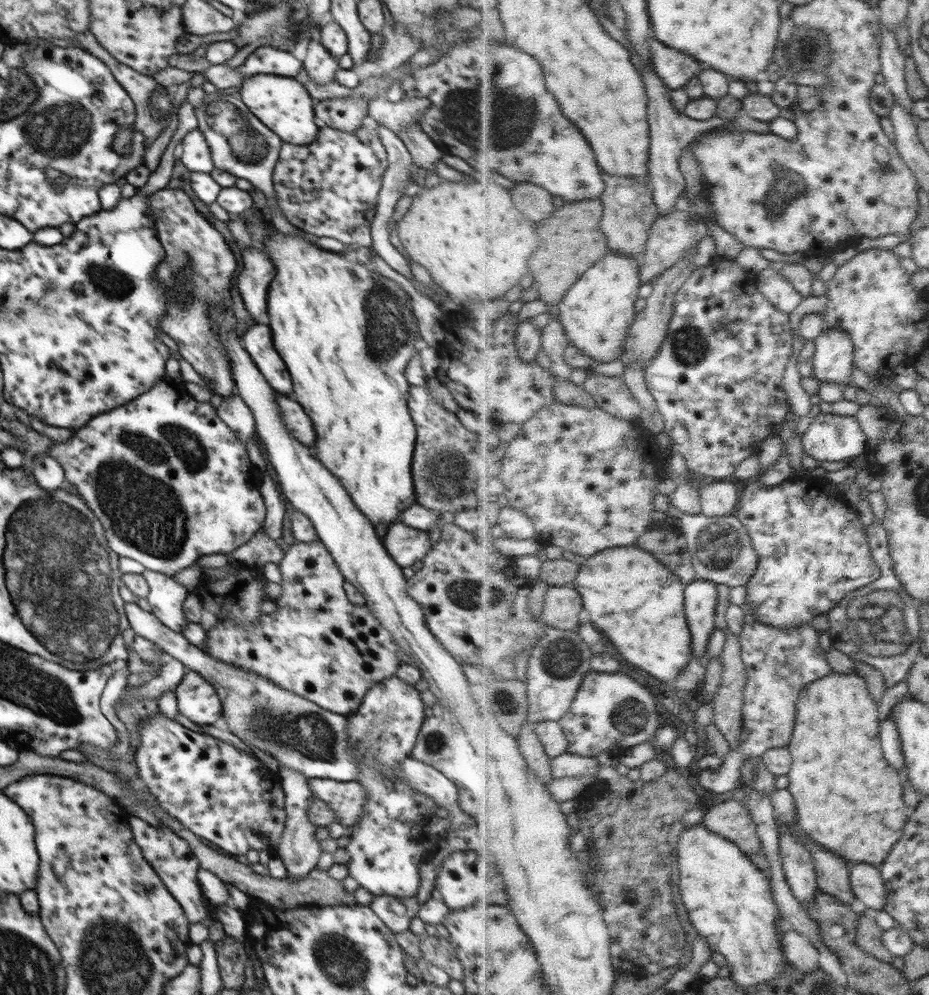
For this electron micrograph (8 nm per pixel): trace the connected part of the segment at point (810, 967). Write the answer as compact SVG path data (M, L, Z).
M790 930L785 934L783 938L783 944L785 944L785 954L788 961L792 965L796 965L801 972L816 972L820 970L820 952L818 948L814 946L813 940L809 936L804 936L799 930Z

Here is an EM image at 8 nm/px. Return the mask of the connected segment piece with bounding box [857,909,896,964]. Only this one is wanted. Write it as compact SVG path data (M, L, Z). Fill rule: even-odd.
M870 909L860 914L861 920L857 941L864 951L884 962L895 962L895 954L884 942L885 930L876 922L876 913Z

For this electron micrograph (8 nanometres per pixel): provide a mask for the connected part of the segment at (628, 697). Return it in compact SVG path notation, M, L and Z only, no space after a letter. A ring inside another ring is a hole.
M593 670L584 678L572 708L562 718L560 724L570 741L569 752L592 757L602 752L617 754L621 748L632 748L648 741L652 742L660 730L660 712L654 692L644 684L640 684L636 678L622 672L614 674Z

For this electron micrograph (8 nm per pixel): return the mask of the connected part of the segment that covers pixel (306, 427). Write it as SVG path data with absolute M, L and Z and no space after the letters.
M280 395L276 398L276 404L282 415L282 423L290 431L290 435L307 447L314 447L316 441L316 432L312 420L306 416L305 409L296 401L296 399Z

